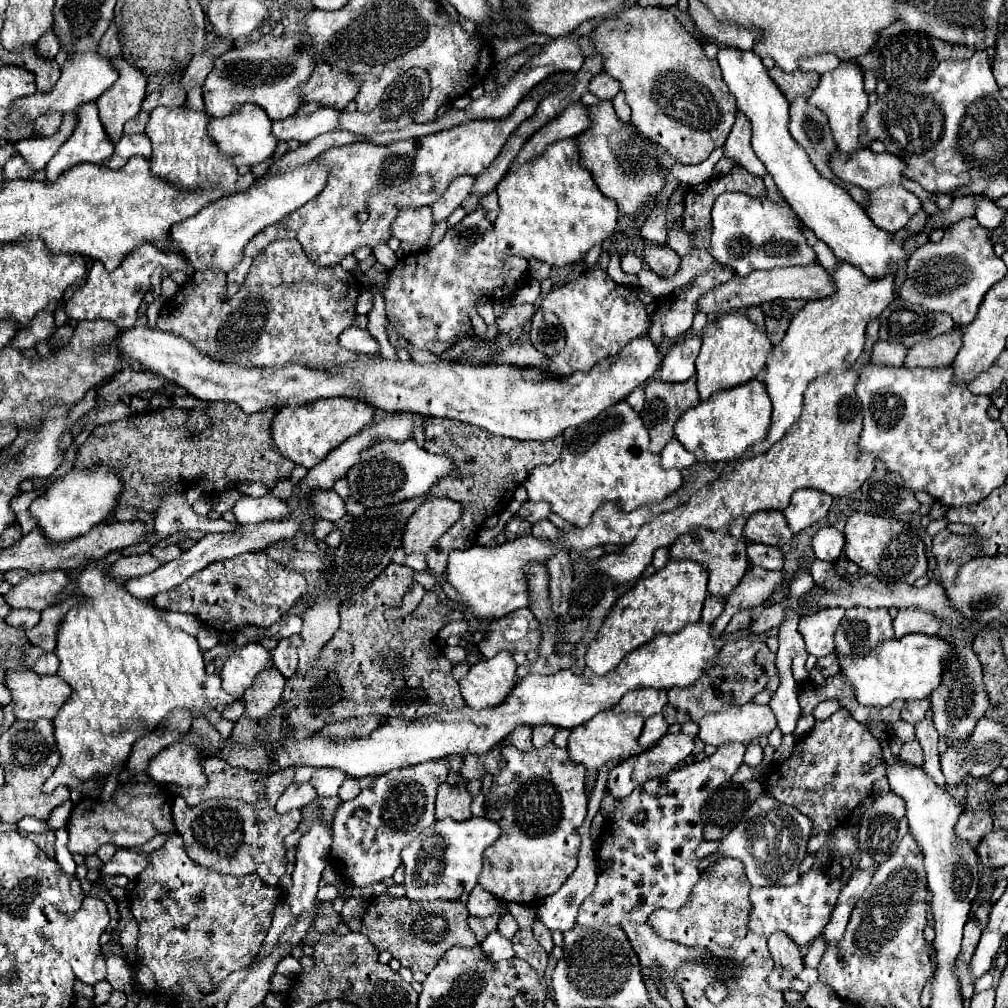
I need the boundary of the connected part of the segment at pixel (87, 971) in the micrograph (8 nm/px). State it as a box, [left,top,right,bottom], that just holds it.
[52,896,110,986]

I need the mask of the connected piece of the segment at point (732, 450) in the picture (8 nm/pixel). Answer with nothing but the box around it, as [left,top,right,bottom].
[674,380,772,462]

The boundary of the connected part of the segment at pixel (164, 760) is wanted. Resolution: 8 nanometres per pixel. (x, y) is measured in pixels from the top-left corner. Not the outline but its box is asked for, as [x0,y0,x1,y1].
[146,742,206,786]

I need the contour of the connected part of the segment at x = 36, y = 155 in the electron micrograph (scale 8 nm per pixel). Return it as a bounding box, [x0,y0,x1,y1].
[16,110,78,170]

